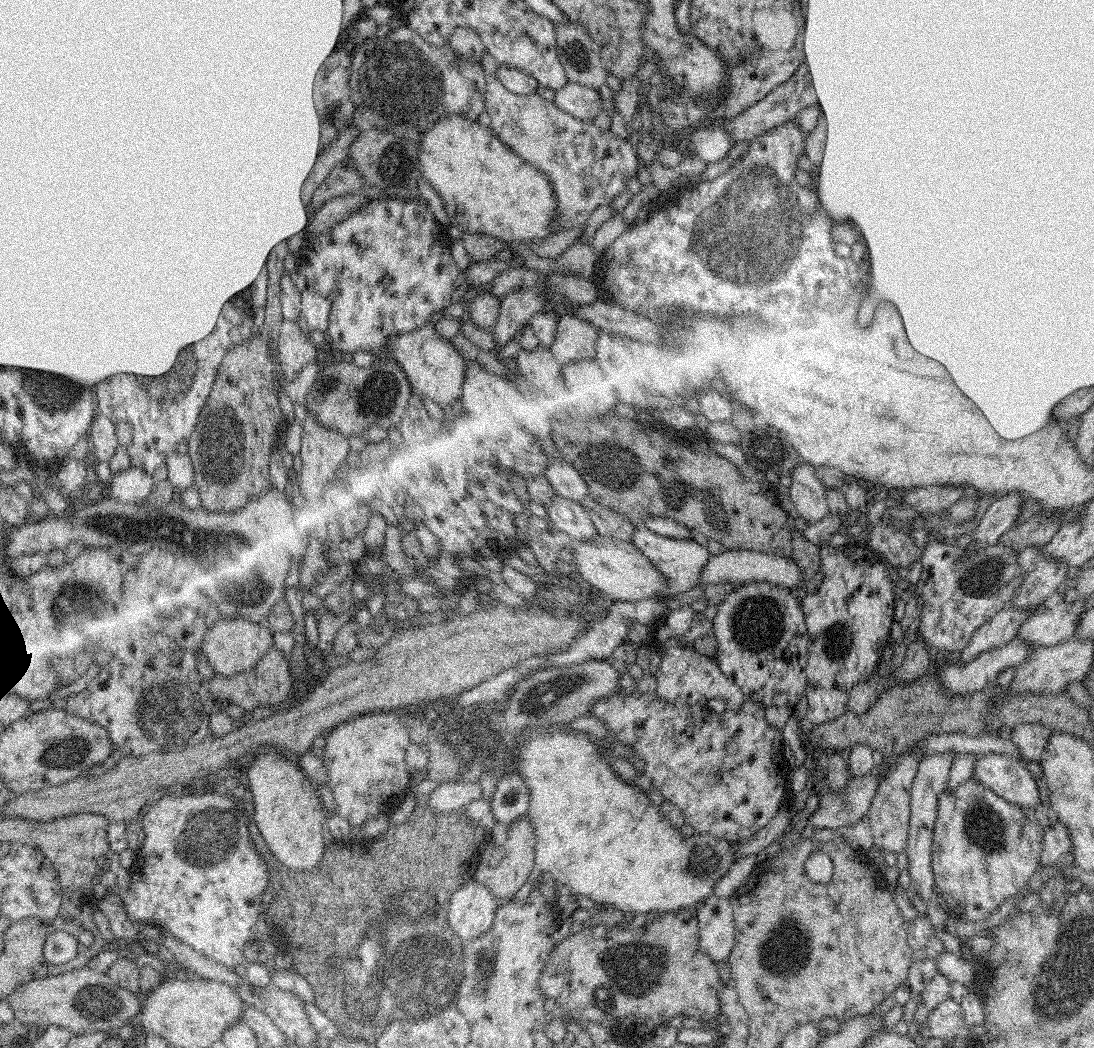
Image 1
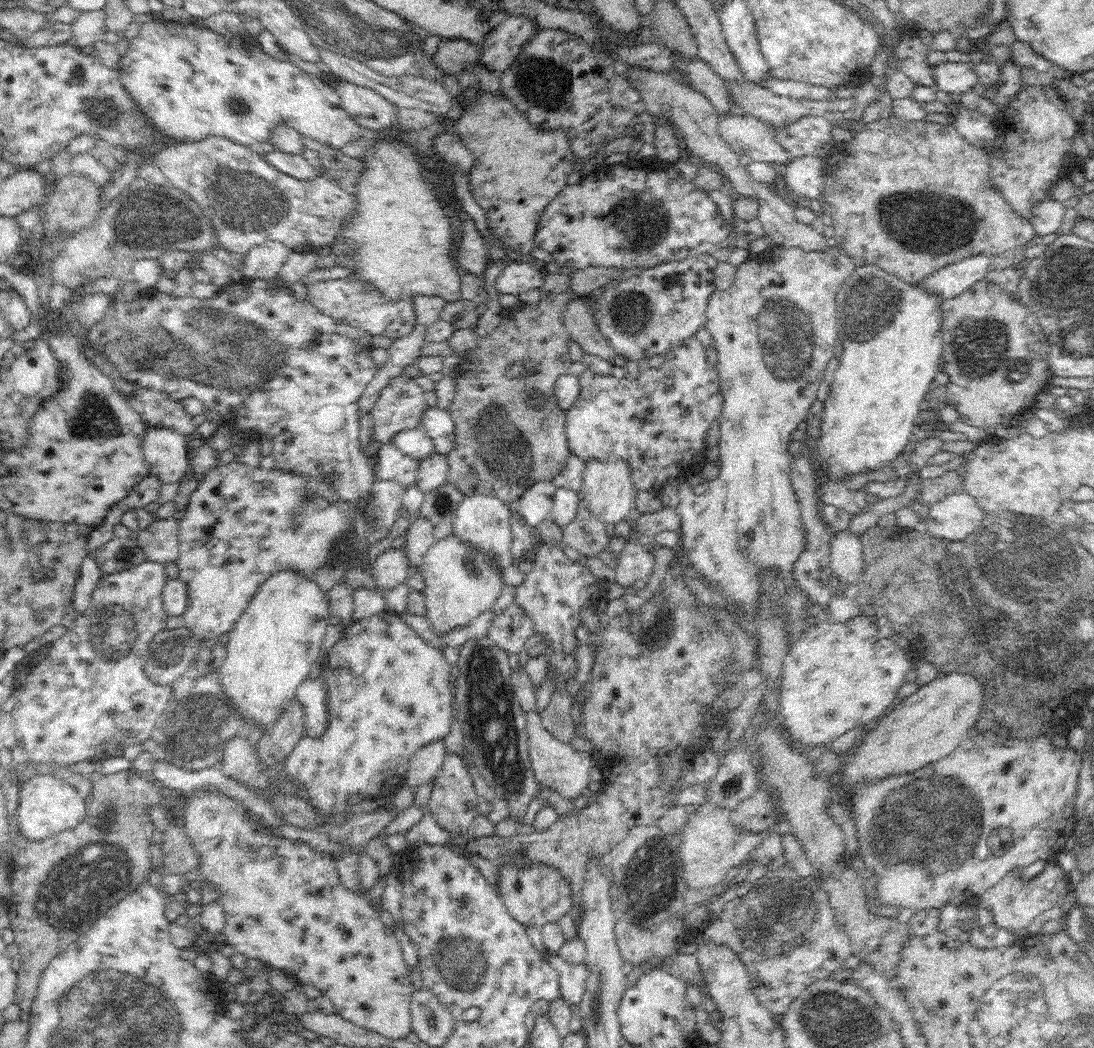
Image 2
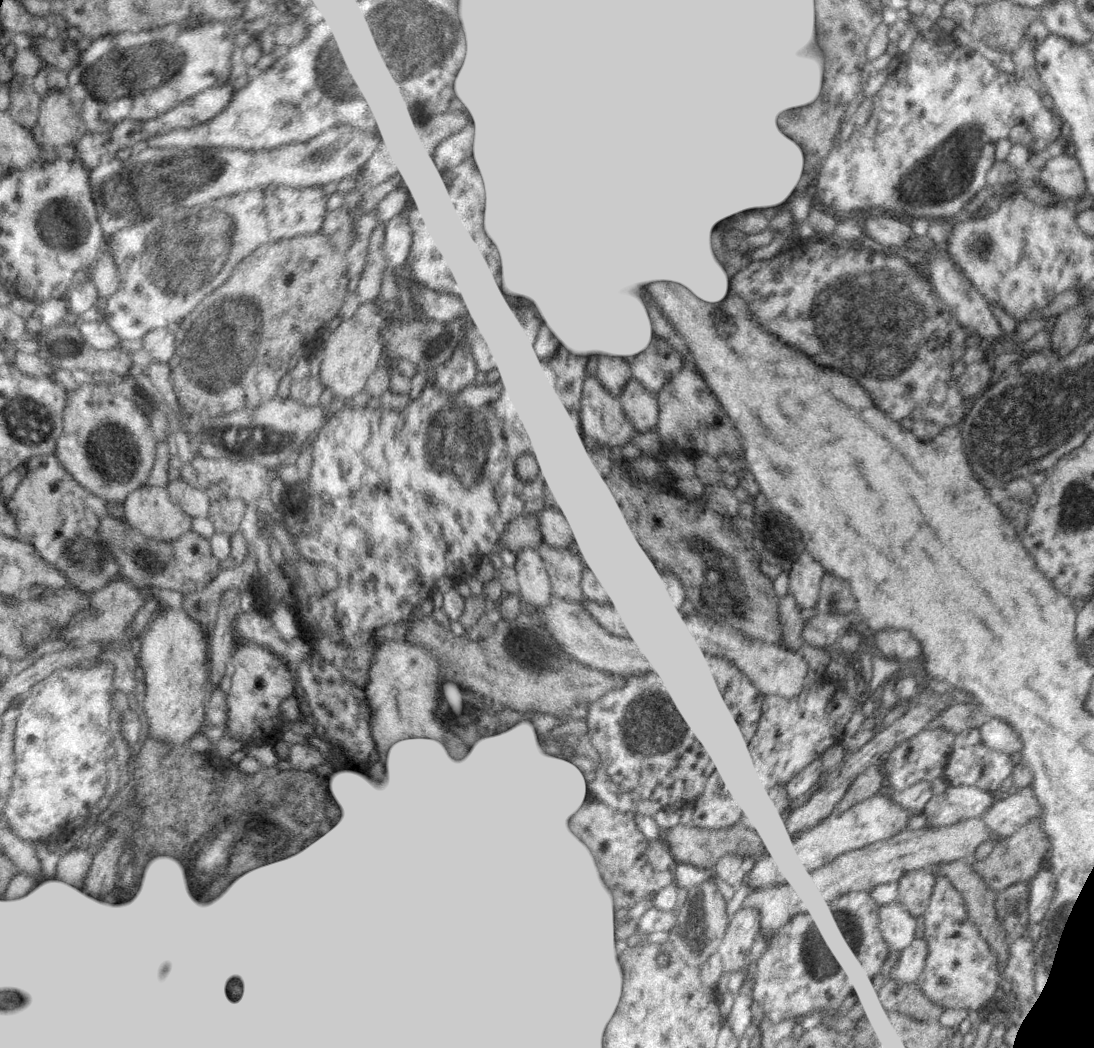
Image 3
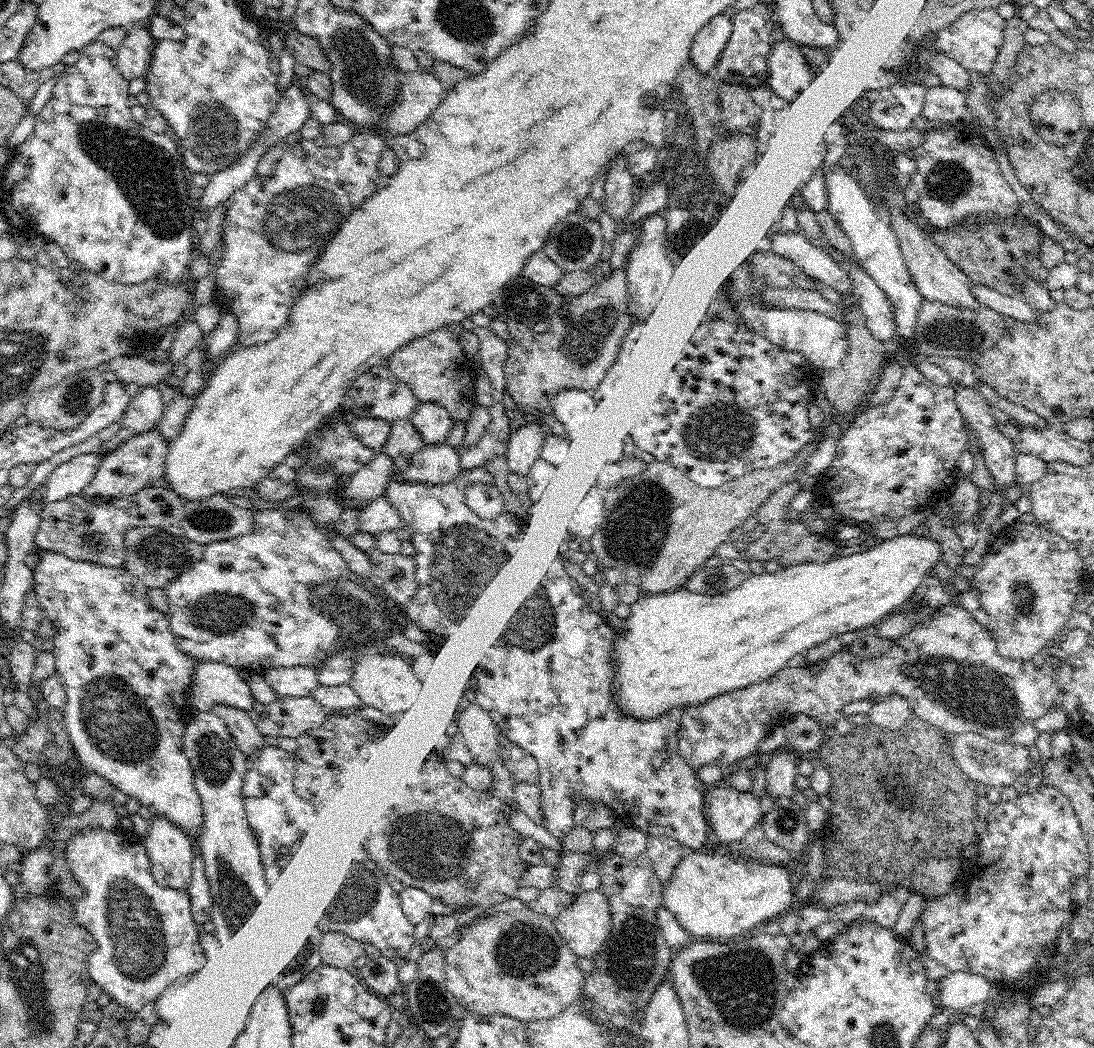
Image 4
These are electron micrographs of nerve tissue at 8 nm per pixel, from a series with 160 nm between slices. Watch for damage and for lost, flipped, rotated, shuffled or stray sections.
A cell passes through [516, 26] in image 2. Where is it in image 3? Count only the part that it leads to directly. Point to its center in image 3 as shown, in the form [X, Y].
[969, 763]

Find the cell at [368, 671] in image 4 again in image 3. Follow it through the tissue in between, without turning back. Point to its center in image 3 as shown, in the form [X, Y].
[351, 354]

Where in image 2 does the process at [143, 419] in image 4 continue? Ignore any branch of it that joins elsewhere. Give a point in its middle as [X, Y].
[159, 539]

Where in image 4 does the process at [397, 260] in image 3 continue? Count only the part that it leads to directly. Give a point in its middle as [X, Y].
[297, 680]

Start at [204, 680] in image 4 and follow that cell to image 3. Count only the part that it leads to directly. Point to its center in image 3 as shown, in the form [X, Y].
[454, 151]

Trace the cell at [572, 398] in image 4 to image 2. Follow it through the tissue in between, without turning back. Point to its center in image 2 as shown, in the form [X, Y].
[660, 424]

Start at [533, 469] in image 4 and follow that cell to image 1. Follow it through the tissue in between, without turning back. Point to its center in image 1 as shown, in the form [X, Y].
[610, 523]

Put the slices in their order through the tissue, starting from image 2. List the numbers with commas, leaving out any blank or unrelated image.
2, 1, 3, 4

